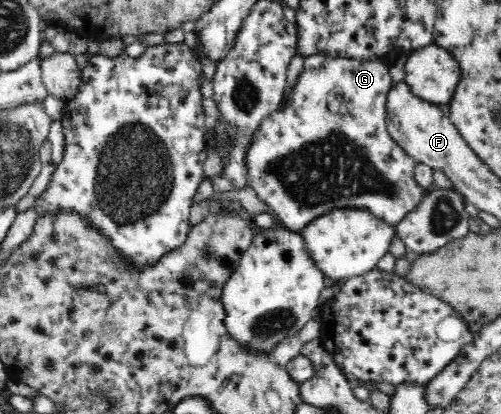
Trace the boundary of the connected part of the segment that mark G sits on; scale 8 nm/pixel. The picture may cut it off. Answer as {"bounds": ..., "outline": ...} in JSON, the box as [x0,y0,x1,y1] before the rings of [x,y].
{"bounds":[244,51,427,232],"outline":[[[316,51],[311,55],[304,56],[304,72],[298,78],[298,84],[294,88],[294,94],[290,96],[288,106],[284,110],[278,109],[273,111],[268,118],[262,120],[260,126],[254,131],[248,150],[246,150],[246,156],[244,156],[244,169],[246,169],[249,185],[256,191],[261,202],[268,206],[272,215],[277,215],[280,218],[280,222],[287,229],[300,232],[318,218],[338,208],[364,208],[378,216],[380,220],[397,225],[410,212],[416,211],[416,208],[419,208],[427,193],[426,189],[415,180],[415,167],[417,163],[410,159],[400,146],[396,145],[385,125],[387,94],[394,85],[392,80],[390,64],[388,64],[388,60],[384,58],[384,55],[374,55],[367,59],[360,57],[358,59],[358,57],[332,57],[326,51]]]}

